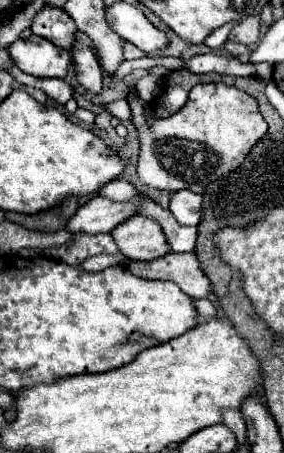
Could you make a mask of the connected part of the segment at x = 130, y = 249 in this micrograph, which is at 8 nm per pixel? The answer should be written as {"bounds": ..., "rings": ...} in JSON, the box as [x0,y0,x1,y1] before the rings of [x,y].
{"bounds":[111,214,171,260],"rings":[[[143,214],[129,218],[111,234],[119,250],[131,260],[155,260],[171,252],[163,228],[153,218]]]}

